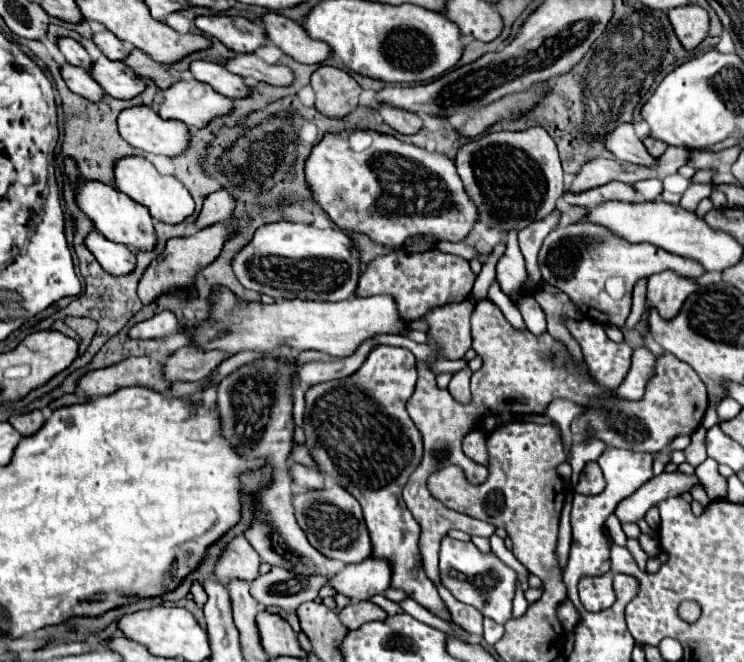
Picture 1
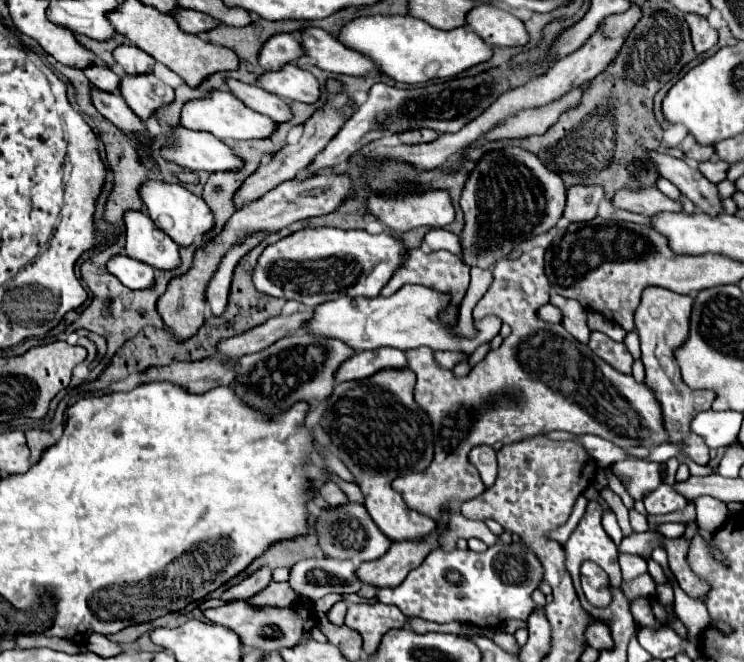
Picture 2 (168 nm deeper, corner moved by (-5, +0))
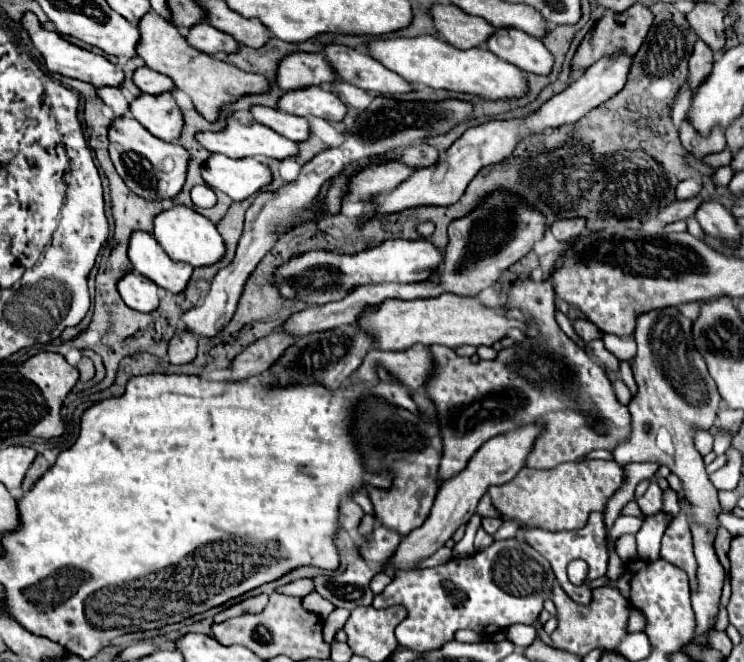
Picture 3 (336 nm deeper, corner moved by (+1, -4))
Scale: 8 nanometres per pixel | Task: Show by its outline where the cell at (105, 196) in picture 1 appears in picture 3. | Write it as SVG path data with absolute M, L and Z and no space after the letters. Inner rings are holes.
M144 231L132 233L128 257L140 275L148 277L158 287L176 295L184 293L194 269L192 265L172 261L166 251L158 245L158 241Z

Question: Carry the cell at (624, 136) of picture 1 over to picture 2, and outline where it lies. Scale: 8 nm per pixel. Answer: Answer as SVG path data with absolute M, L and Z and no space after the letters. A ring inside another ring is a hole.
M646 151L646 155L648 161L652 161L652 165L656 167L658 175L674 183L682 191L682 195L686 195L694 201L696 207L700 207L700 211L708 215L718 215L722 211L716 185L710 183L694 165L660 151Z

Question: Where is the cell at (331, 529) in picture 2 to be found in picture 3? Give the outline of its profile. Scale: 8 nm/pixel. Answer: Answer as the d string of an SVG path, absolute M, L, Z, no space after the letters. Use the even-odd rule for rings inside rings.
M378 525L374 529L372 537L366 539L366 543L360 545L362 559L366 563L386 563L396 553L400 541L402 541L400 533L396 533L392 529L384 529L382 525Z

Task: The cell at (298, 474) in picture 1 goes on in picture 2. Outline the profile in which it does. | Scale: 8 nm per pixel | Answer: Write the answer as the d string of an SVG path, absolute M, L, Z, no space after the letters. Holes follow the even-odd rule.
M324 481L324 483L320 485L320 495L326 499L328 505L334 505L334 507L348 501L346 495L342 493L342 489L340 489L334 481Z

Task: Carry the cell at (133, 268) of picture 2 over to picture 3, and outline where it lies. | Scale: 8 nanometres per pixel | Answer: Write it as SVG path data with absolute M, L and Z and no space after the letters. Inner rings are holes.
M128 273L122 277L118 281L118 291L130 309L140 313L152 313L158 309L158 287L152 281L146 281L146 277L140 273Z

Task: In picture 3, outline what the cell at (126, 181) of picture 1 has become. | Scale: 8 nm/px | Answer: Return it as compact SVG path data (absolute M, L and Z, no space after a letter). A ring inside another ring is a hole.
M176 205L176 207L160 213L154 219L154 237L162 245L162 249L168 253L170 259L190 263L192 267L214 265L214 263L222 261L226 255L226 245L218 233L216 225L184 205Z

